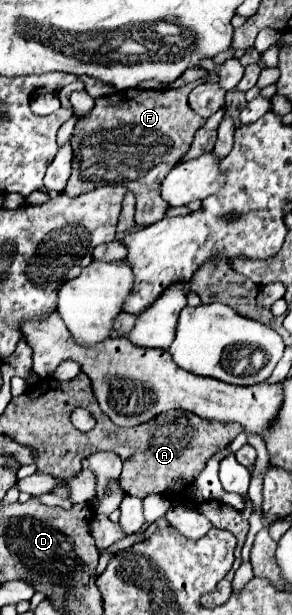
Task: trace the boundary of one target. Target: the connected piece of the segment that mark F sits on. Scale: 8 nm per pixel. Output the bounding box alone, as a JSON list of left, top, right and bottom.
[64,84,204,226]

